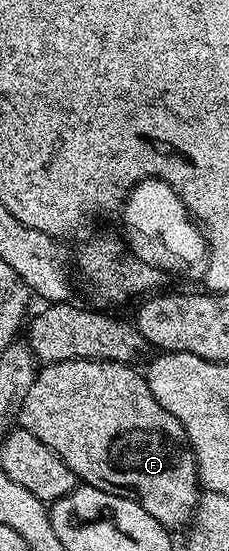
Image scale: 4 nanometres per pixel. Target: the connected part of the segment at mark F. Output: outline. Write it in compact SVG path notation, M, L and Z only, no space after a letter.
M65 360L59 364L47 363L37 373L35 381L32 382L32 388L24 398L23 406L18 412L17 423L24 430L28 430L28 434L40 438L40 442L44 442L44 446L53 450L74 471L75 477L83 485L99 488L136 502L141 508L148 510L148 514L152 514L152 518L156 518L156 522L160 522L167 530L175 530L174 528L178 527L181 529L183 526L189 525L194 507L198 504L200 495L198 465L194 462L194 452L190 449L186 431L182 429L181 422L168 410L164 410L164 406L160 406L160 402L156 402L145 375L141 371L137 372L136 369L137 367L128 364L118 364L115 360Z

